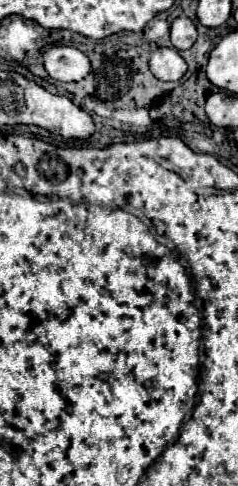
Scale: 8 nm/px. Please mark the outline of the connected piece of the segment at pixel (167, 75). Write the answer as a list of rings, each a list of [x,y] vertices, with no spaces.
[[[160,47],[150,57],[150,71],[160,81],[180,81],[188,65],[172,47]]]

